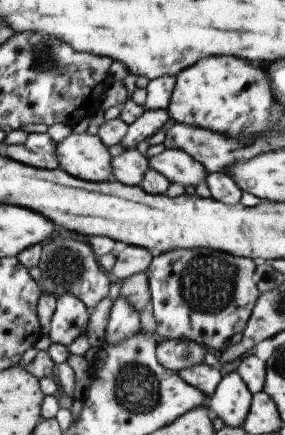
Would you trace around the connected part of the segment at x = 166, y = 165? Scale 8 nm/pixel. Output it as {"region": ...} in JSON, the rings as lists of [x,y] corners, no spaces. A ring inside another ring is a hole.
{"region":[[[164,149],[147,160],[150,168],[162,174],[169,183],[177,182],[183,187],[195,187],[208,177],[204,166],[179,149]]]}

